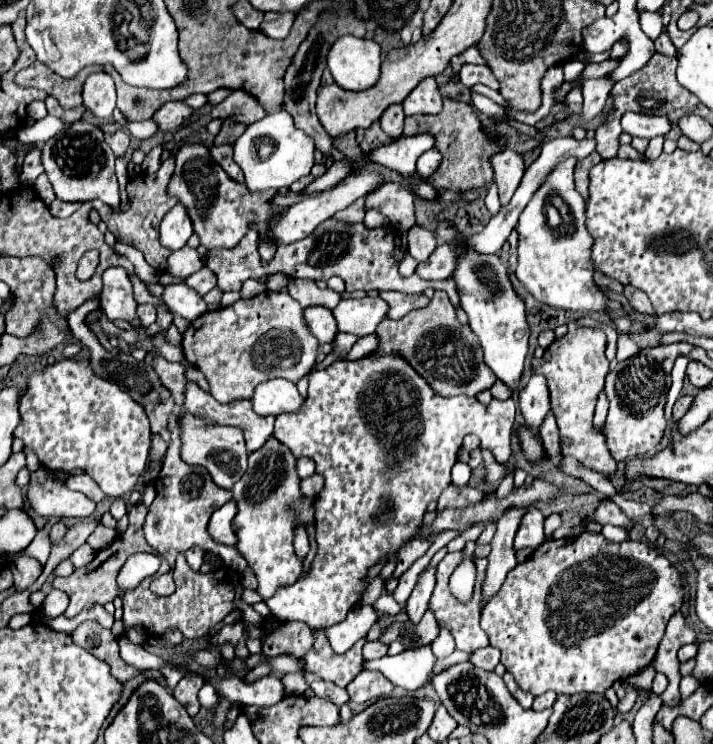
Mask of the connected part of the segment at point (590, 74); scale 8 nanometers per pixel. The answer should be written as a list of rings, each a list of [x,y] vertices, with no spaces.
[[[608,58],[608,60],[598,62],[598,64],[588,64],[584,68],[584,80],[586,78],[602,78],[602,76],[610,74],[614,68],[618,68],[620,62],[622,62],[622,58]]]

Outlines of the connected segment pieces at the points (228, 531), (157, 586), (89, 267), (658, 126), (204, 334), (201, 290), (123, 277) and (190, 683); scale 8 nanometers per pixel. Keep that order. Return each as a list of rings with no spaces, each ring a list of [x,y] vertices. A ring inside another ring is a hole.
[[[230,500],[224,506],[220,506],[218,510],[214,510],[214,514],[210,516],[210,522],[208,522],[208,534],[212,536],[214,542],[234,546],[234,530],[232,530],[234,512],[236,512],[234,500]]]
[[[172,570],[168,574],[156,574],[152,584],[150,584],[150,590],[158,596],[168,596],[174,592],[174,582],[172,582]]]
[[[91,250],[86,252],[78,263],[76,272],[77,278],[80,280],[86,280],[94,274],[99,262],[99,252],[97,250]]]
[[[626,112],[620,120],[622,130],[634,138],[654,138],[664,136],[670,130],[670,122],[664,116],[646,116],[636,112]]]
[[[262,292],[190,322],[182,348],[184,358],[206,376],[210,394],[218,402],[230,402],[252,398],[254,388],[270,378],[298,382],[316,364],[318,342],[302,318],[302,306],[288,292]]]
[[[202,266],[198,272],[194,272],[192,276],[188,276],[184,282],[190,288],[194,288],[198,294],[206,294],[206,292],[210,292],[216,286],[216,276],[206,266]]]
[[[110,266],[102,274],[102,294],[100,294],[100,308],[110,320],[128,320],[138,326],[136,316],[136,302],[132,298],[132,282],[128,272],[120,266]]]
[[[192,674],[192,676],[186,676],[178,682],[176,690],[174,690],[174,698],[186,708],[186,712],[190,716],[196,716],[198,710],[200,710],[200,704],[198,704],[198,690],[202,688],[202,676],[198,674]]]

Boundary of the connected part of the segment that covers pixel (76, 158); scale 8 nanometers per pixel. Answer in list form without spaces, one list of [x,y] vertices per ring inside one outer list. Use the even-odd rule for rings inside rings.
[[[76,120],[68,124],[66,130],[58,132],[42,146],[42,164],[56,196],[64,202],[86,202],[98,198],[104,204],[116,208],[120,204],[120,194],[114,174],[114,158],[114,152],[104,140],[104,132],[86,120]]]

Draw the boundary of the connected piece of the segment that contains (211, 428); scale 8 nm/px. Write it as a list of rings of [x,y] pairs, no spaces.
[[[178,416],[182,424],[182,460],[188,464],[204,466],[212,480],[222,488],[232,488],[234,482],[246,472],[248,450],[244,446],[244,436],[234,426],[216,426],[214,422],[202,424],[202,420],[190,420],[190,416]]]

